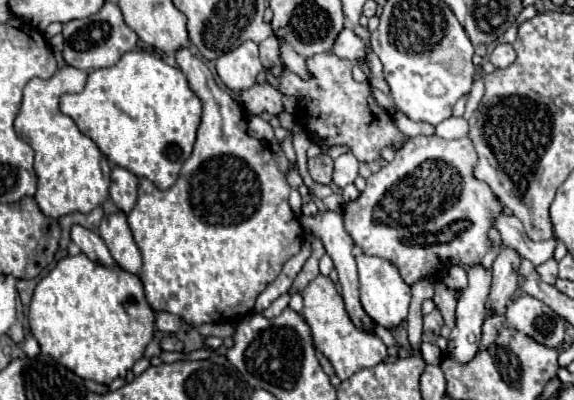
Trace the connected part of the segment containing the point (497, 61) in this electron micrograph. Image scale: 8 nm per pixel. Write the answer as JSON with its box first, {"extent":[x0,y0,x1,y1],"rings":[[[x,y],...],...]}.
{"extent":[488,45,516,67],"rings":[[[496,45],[488,55],[488,61],[494,67],[508,67],[514,59],[516,59],[516,51],[512,49],[512,45]]]}

